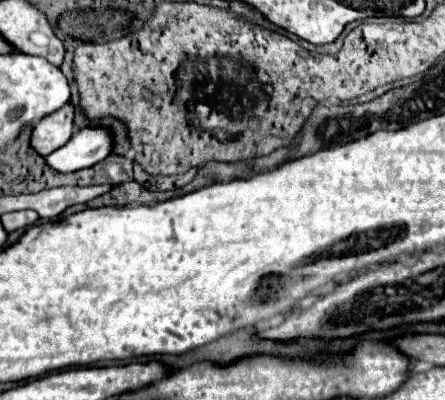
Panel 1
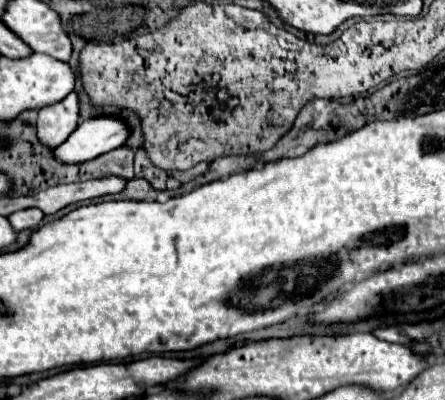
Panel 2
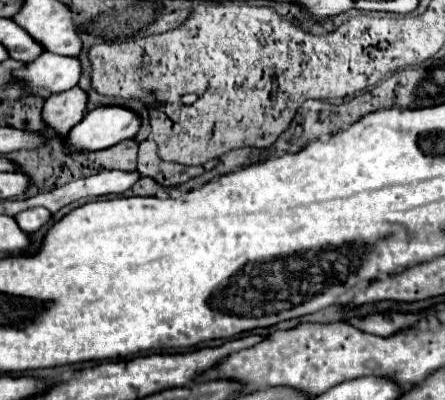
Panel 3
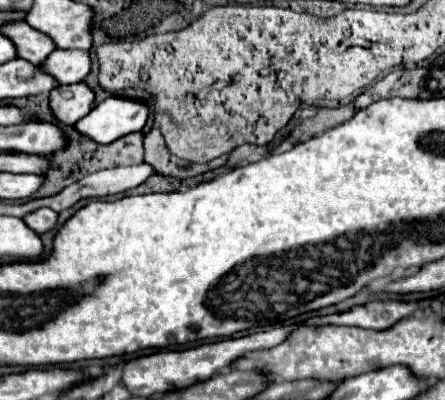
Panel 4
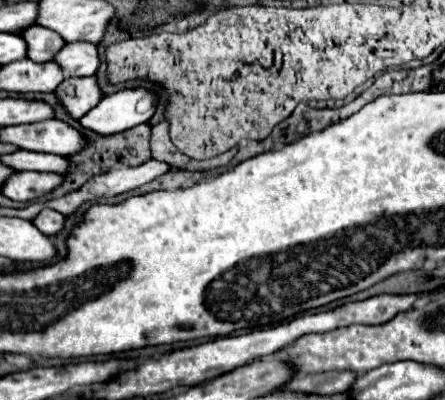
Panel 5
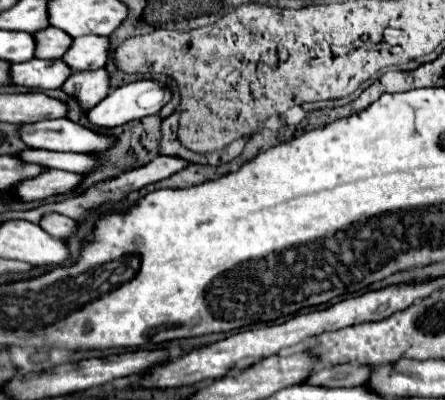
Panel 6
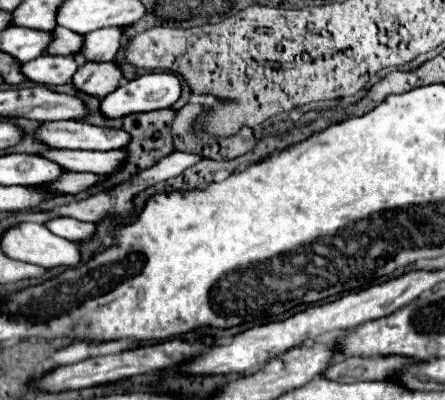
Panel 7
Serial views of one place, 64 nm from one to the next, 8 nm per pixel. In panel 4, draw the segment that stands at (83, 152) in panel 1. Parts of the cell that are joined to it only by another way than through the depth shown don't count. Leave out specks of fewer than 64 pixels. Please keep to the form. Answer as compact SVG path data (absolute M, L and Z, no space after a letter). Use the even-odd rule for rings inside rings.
M110 96L96 104L90 114L80 118L76 130L100 144L108 144L120 136L142 130L148 114L150 110L144 100Z

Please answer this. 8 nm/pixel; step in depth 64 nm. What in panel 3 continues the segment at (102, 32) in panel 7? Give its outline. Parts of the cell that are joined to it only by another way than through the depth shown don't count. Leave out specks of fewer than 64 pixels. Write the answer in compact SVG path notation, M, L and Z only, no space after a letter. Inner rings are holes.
M44 52L26 68L16 72L18 80L26 84L32 96L50 96L68 90L78 84L82 74L82 62L76 56L60 56L54 52Z

